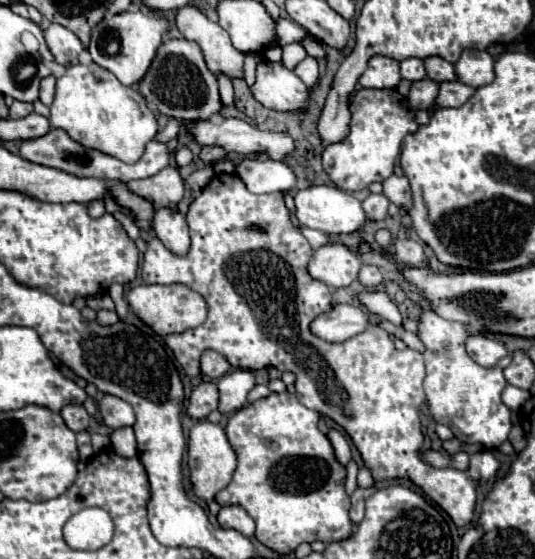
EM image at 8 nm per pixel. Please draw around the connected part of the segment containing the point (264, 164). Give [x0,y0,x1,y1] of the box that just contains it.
[236,159,296,193]

